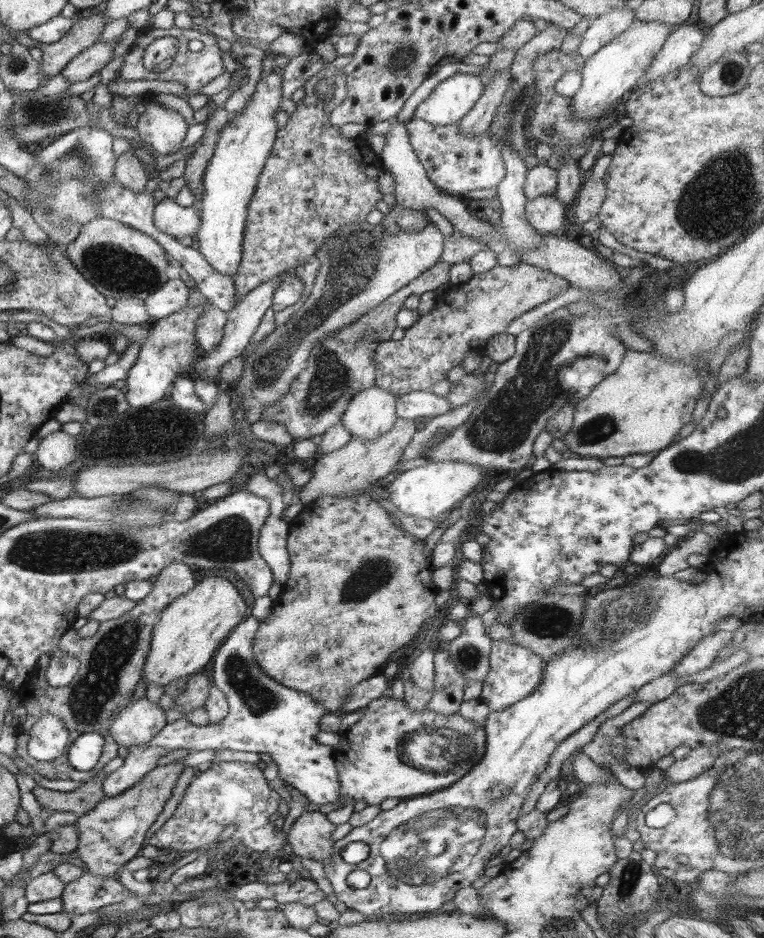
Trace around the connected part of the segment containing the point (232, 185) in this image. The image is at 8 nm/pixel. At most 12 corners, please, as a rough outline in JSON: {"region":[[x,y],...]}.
{"region":[[283,80],[256,84],[203,176],[194,237],[234,275],[248,204],[277,137]]}

